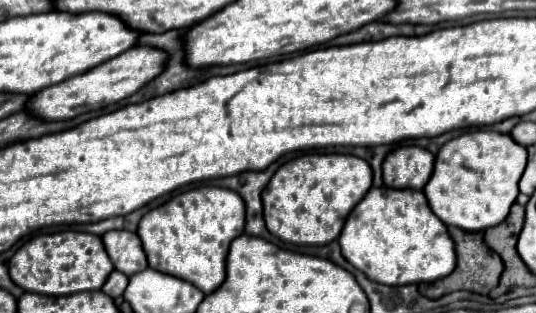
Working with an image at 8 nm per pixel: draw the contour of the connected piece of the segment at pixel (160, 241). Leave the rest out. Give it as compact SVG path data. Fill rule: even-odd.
M202 187L174 195L164 205L148 211L138 225L138 237L152 269L186 279L208 295L226 277L228 247L244 233L244 219L246 207L238 193L220 187Z

